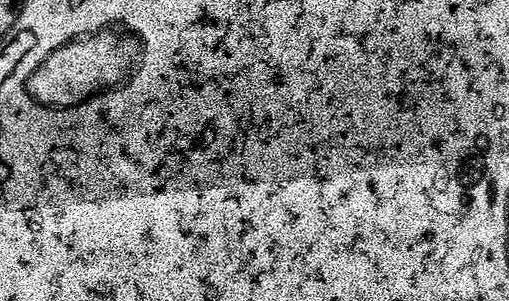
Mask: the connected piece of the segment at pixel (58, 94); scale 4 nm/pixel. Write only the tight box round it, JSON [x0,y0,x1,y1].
[23,22,147,114]

